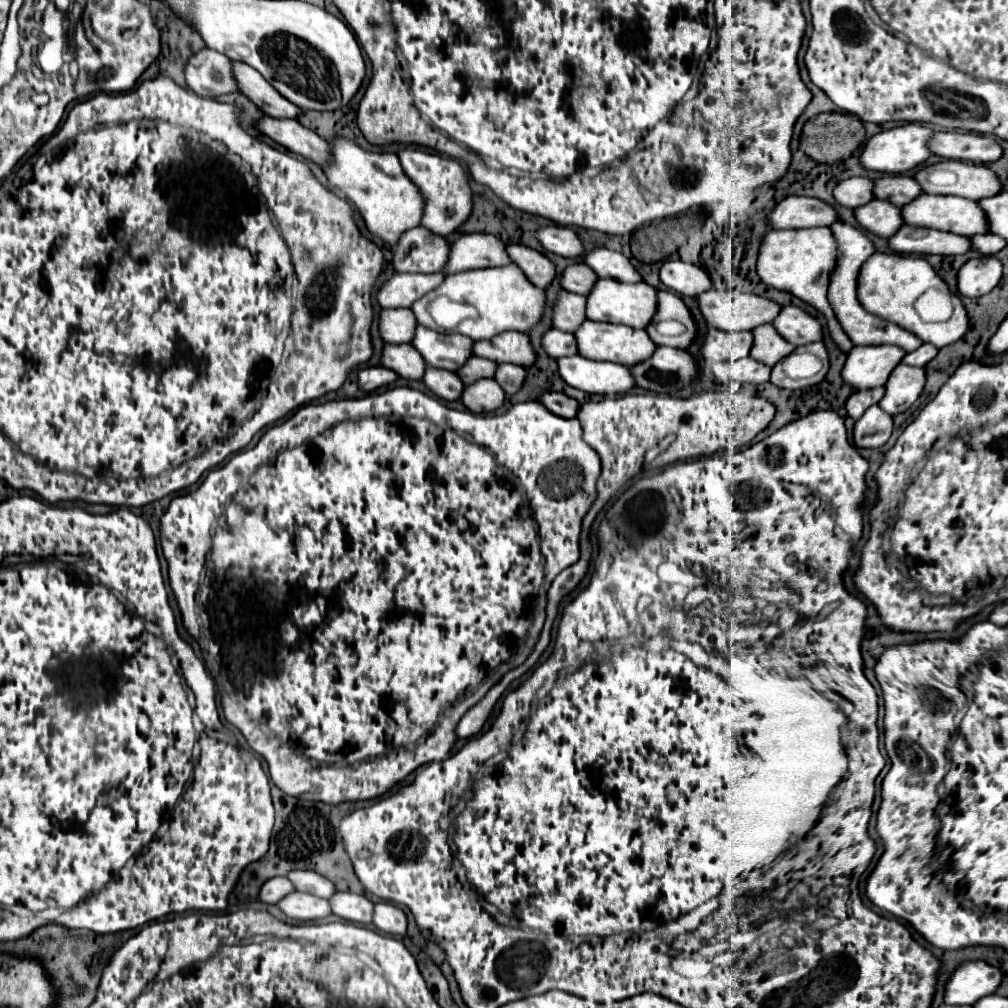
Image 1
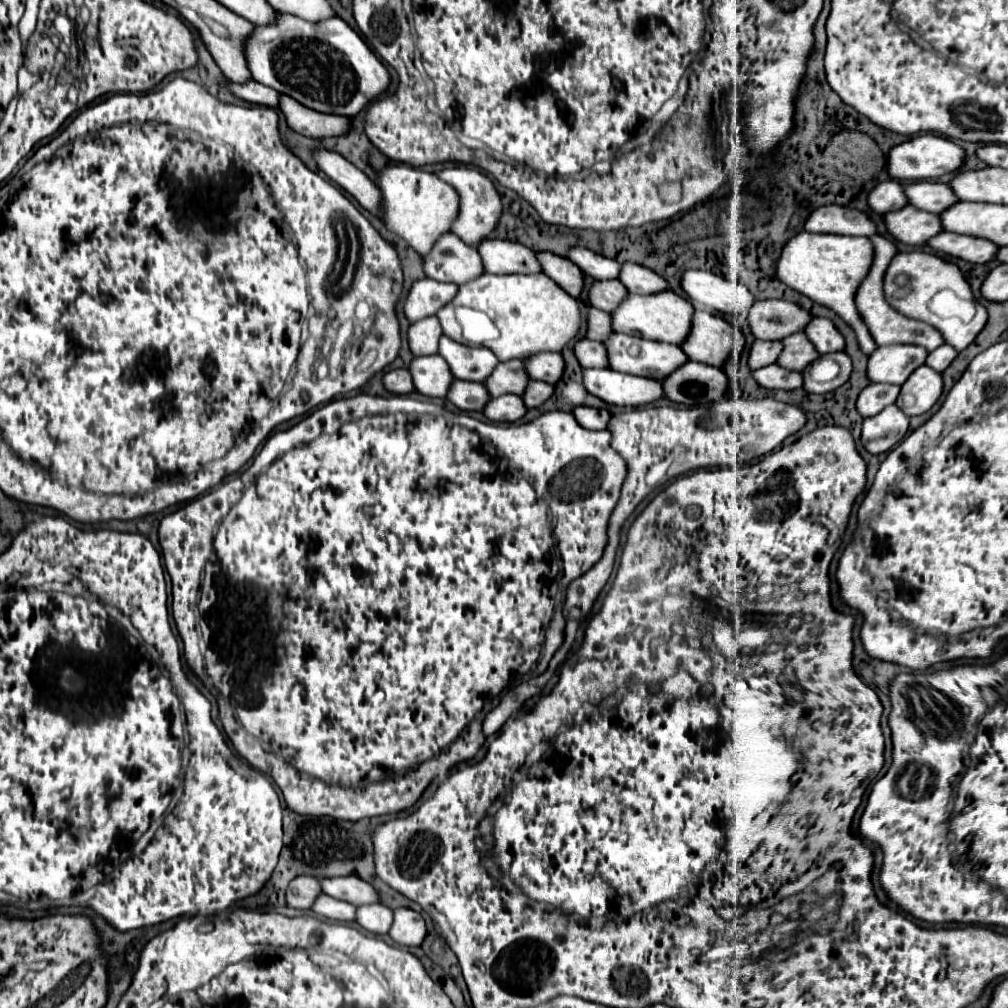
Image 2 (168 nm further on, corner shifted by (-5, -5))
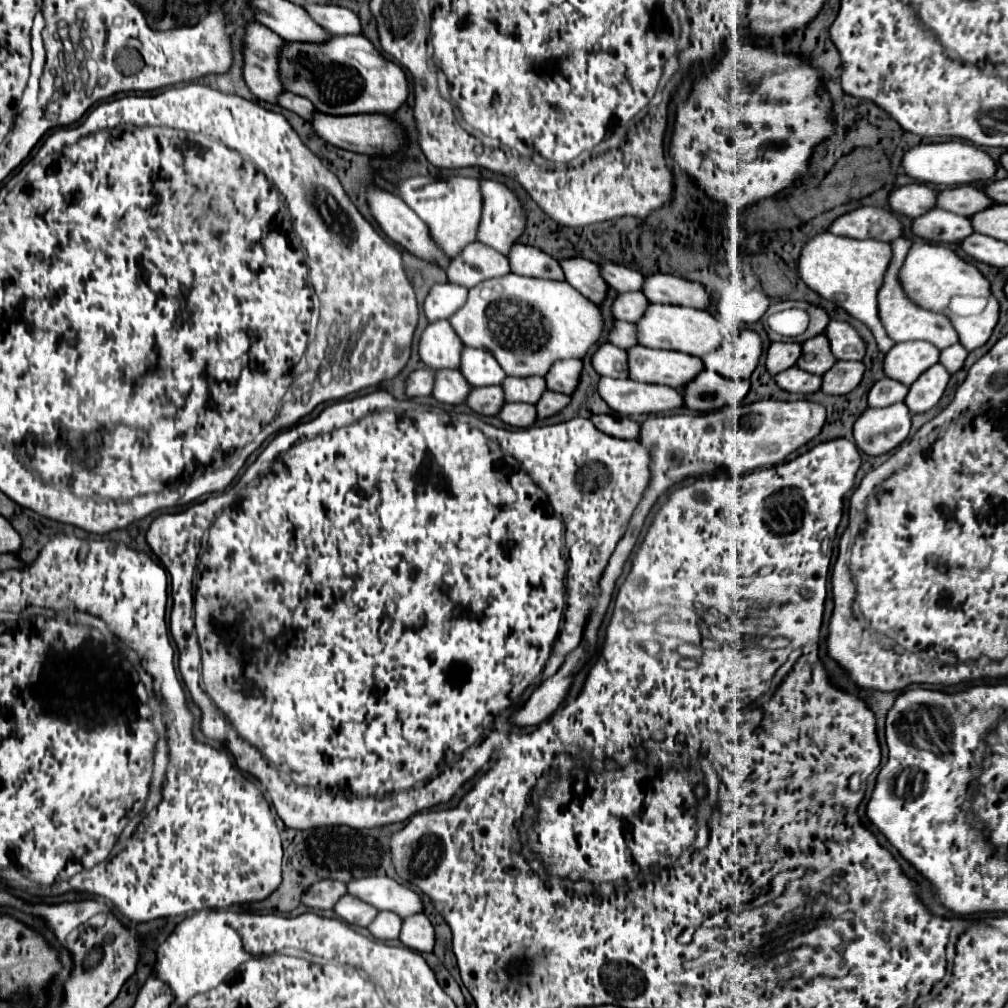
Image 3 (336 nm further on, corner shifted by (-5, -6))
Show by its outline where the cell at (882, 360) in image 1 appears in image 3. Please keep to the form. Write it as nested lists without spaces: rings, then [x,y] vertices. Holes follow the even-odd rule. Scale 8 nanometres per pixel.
[[[902,342],[896,344],[884,360],[884,372],[906,386],[914,384],[922,372],[940,360],[940,350],[930,342]]]

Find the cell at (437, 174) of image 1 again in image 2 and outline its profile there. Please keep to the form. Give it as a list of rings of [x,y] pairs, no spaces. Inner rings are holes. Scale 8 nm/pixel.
[[[466,165],[440,169],[440,171],[436,171],[436,175],[438,175],[438,179],[452,185],[460,197],[460,211],[458,211],[458,217],[454,219],[450,233],[458,235],[466,245],[478,245],[496,227],[496,223],[500,219],[502,205],[500,205],[498,191],[494,189],[492,181],[484,173],[480,173],[478,169],[466,167]]]

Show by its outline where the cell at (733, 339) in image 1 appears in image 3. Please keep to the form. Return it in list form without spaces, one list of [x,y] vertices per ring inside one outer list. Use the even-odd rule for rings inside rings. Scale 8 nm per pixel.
[[[772,342],[766,358],[766,368],[770,374],[780,374],[792,366],[796,366],[802,354],[802,344],[796,342]]]

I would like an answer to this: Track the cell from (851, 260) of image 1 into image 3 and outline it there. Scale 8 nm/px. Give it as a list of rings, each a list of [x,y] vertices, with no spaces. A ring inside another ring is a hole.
[[[898,238],[898,240],[892,242],[894,258],[892,258],[892,264],[890,264],[890,268],[888,268],[888,272],[886,272],[884,286],[882,286],[880,292],[878,292],[880,320],[882,320],[888,336],[890,336],[892,340],[896,340],[896,342],[926,340],[926,342],[932,342],[936,348],[944,350],[944,348],[948,348],[948,346],[952,346],[952,344],[956,344],[956,342],[960,340],[960,338],[958,338],[958,332],[956,332],[954,326],[952,326],[952,322],[950,322],[942,312],[924,310],[924,308],[920,308],[918,304],[914,304],[914,302],[906,296],[906,292],[904,292],[900,280],[898,280],[898,272],[900,272],[904,260],[906,260],[906,254],[908,254],[910,246],[912,246],[912,240],[908,240],[908,238]]]

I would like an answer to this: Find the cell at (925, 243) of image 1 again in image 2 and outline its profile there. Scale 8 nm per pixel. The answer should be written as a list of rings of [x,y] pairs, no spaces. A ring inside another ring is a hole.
[[[938,233],[928,241],[928,247],[970,263],[986,263],[990,259],[994,259],[998,245],[986,241],[986,239],[978,239],[978,237],[968,237],[968,235],[958,235],[958,233]]]

